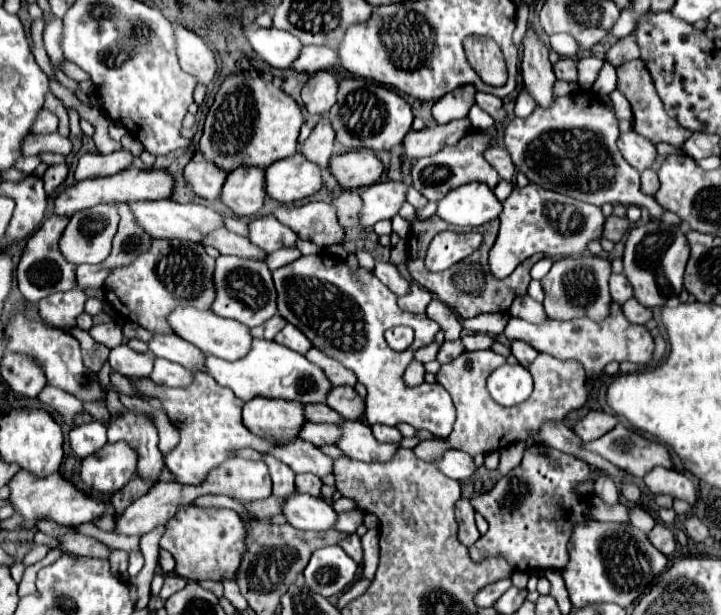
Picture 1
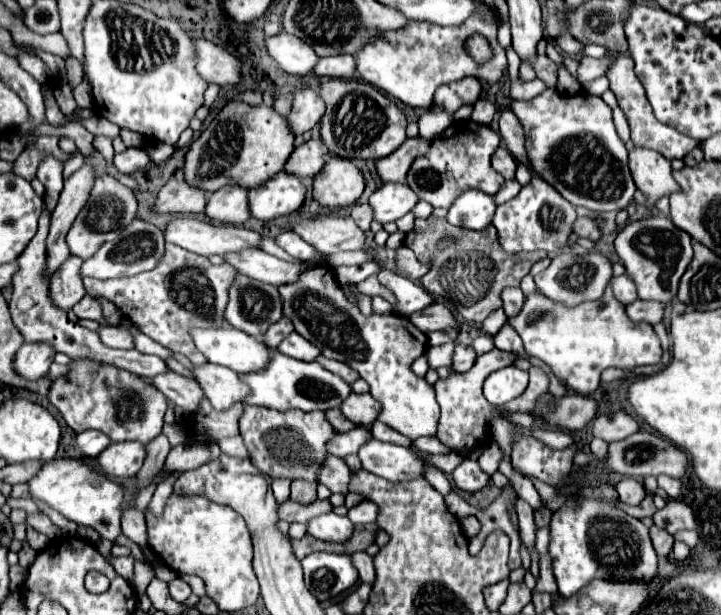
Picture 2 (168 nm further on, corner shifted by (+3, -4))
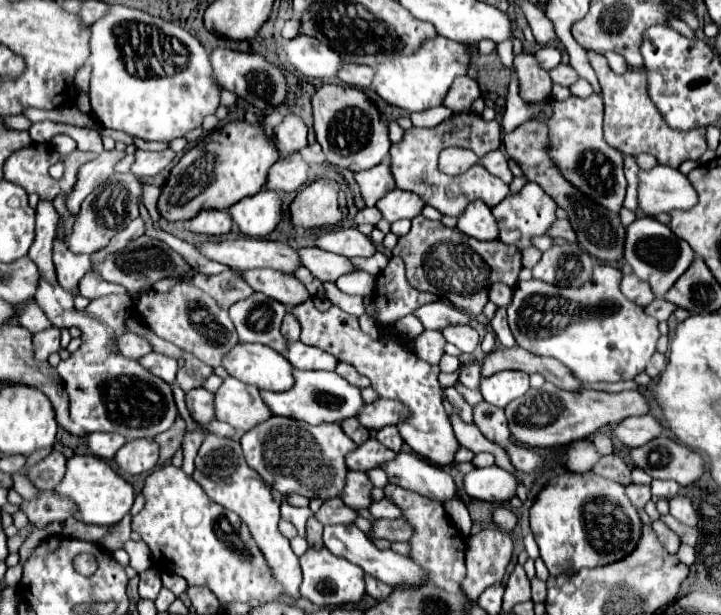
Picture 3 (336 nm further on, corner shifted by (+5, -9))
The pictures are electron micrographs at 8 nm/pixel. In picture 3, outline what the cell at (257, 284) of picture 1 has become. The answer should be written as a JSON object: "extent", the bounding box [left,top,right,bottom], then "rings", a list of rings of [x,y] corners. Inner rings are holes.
{"extent":[230,293,286,353],"rings":[[[252,293],[230,307],[230,319],[242,343],[262,343],[278,353],[286,353],[286,339],[280,335],[280,323],[286,307],[264,293]]]}

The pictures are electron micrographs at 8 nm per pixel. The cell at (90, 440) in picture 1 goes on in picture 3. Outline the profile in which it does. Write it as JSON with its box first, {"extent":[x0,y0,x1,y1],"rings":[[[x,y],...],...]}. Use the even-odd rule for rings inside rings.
{"extent":[86,433,126,459],"rings":[[[90,433],[90,435],[86,435],[86,445],[88,445],[90,453],[100,459],[112,459],[124,443],[126,443],[126,439],[116,433]]]}

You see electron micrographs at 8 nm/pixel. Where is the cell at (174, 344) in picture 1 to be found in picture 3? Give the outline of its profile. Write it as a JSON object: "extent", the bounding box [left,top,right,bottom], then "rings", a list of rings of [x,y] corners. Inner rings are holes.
{"extent":[214,377,272,435],"rings":[[[226,377],[214,393],[214,411],[218,421],[232,425],[240,435],[272,417],[272,411],[264,405],[258,387],[246,385],[234,377]]]}

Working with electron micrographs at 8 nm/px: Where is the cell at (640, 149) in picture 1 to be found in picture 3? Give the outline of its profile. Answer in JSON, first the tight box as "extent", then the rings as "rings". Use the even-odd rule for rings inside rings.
{"extent":[638,165,696,217],"rings":[[[656,165],[648,171],[640,169],[638,171],[638,205],[642,209],[642,213],[656,217],[658,213],[668,213],[674,209],[690,209],[696,205],[696,191],[692,189],[690,181],[686,175],[682,175],[678,169],[672,167],[664,167],[664,165]]]}

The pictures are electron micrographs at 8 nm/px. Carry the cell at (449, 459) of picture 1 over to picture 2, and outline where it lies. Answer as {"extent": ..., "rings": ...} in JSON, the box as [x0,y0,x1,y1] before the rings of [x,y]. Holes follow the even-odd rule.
{"extent":[452,458,490,492],"rings":[[[466,458],[454,472],[452,472],[456,488],[464,492],[478,492],[490,482],[490,474],[486,474],[478,462]]]}

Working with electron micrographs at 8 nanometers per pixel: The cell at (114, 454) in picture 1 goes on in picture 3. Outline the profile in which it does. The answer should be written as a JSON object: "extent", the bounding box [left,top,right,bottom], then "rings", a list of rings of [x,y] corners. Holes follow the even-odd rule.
{"extent":[114,439,158,475],"rings":[[[150,439],[128,441],[124,447],[118,449],[114,461],[128,475],[150,471],[156,467],[158,461],[158,445]]]}

